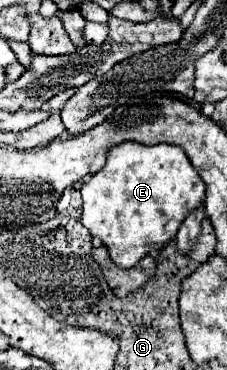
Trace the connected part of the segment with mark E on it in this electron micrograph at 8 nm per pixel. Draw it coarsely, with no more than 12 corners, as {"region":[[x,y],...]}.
{"region":[[120,143],[82,185],[84,227],[128,269],[206,185],[174,145]]}

